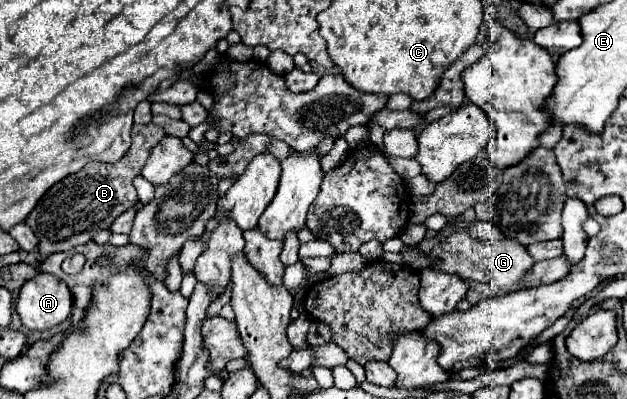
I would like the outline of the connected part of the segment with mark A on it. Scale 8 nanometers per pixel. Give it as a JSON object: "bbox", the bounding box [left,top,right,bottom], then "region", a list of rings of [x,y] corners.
{"bbox":[17,272,73,330],"region":[[[39,272],[19,290],[17,312],[29,330],[49,330],[59,326],[71,314],[73,296],[63,280]]]}

